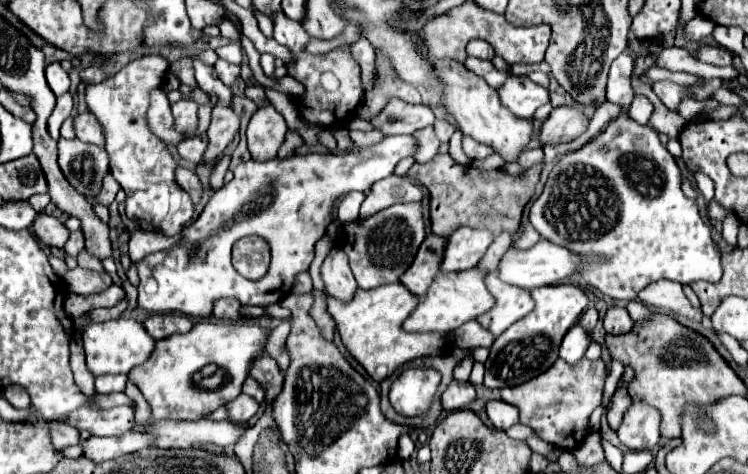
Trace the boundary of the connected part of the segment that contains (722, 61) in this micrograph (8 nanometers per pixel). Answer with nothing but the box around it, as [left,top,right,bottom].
[698,46,732,66]

